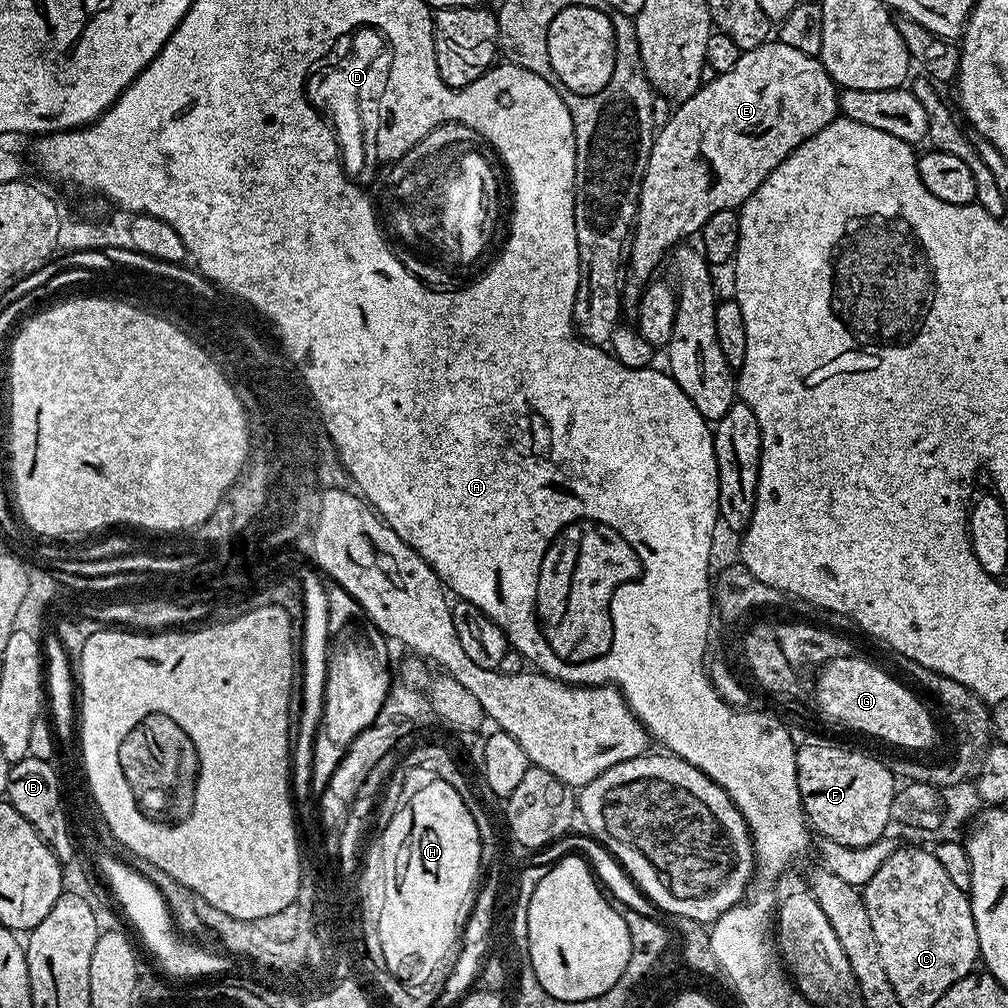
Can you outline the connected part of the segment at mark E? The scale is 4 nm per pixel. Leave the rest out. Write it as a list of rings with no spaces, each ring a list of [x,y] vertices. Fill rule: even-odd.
[[[769,42],[767,44],[759,44],[756,48],[750,48],[741,51],[738,62],[734,62],[734,70],[726,70],[725,72],[713,75],[713,80],[705,83],[701,88],[690,97],[689,100],[679,101],[678,107],[673,111],[670,122],[666,122],[664,128],[659,129],[655,133],[653,149],[650,150],[650,162],[646,166],[646,174],[642,178],[642,190],[640,191],[640,204],[636,208],[636,222],[634,231],[630,236],[630,251],[628,256],[628,272],[632,275],[632,280],[636,284],[624,284],[622,288],[625,297],[639,297],[641,286],[649,283],[653,279],[656,267],[660,264],[660,259],[667,257],[687,236],[695,237],[699,233],[700,228],[706,222],[706,218],[711,218],[714,214],[718,214],[718,210],[726,210],[727,208],[739,209],[740,205],[750,198],[750,194],[754,194],[758,190],[758,186],[762,186],[762,182],[775,170],[783,160],[792,153],[798,146],[802,146],[802,142],[806,142],[814,134],[818,134],[818,130],[825,128],[831,120],[837,119],[838,116],[838,85],[823,64],[815,56],[807,56],[801,54],[798,50],[792,49],[779,42]]]

